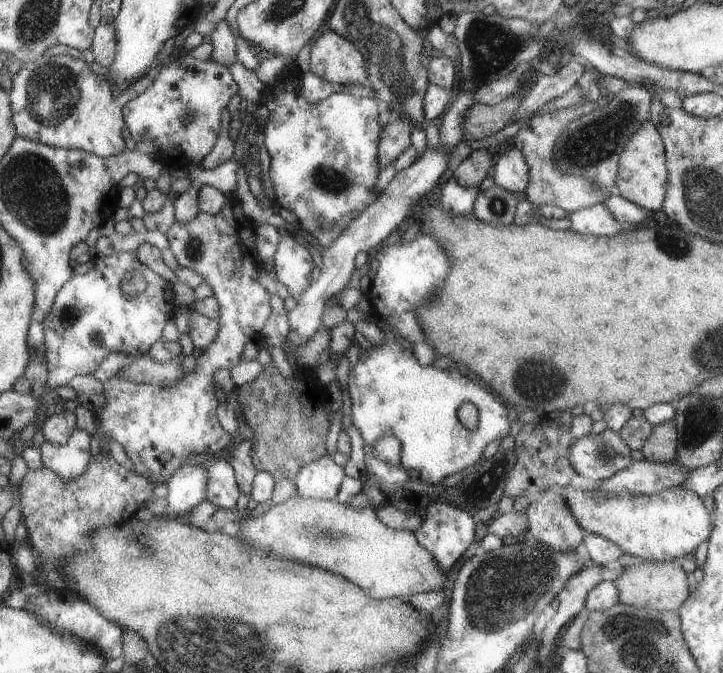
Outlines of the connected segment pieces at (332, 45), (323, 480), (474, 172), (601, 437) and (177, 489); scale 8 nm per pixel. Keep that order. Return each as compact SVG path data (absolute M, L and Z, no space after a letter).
M331 30L314 40L310 70L327 81L345 86L367 83L367 64L361 52L347 38Z
M326 455L303 466L293 480L300 496L334 501L346 478L344 467Z
M483 149L473 150L457 168L452 170L452 180L463 187L478 187L491 168L491 156Z
M607 428L600 434L590 432L573 441L568 460L575 473L595 482L607 479L632 462L627 446Z
M184 465L167 482L167 507L163 516L179 519L207 500L208 475L204 465Z

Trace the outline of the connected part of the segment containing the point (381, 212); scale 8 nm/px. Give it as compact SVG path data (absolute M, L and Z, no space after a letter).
M426 149L422 155L418 156L414 165L393 176L391 182L381 190L375 201L371 202L354 222L350 223L346 232L343 232L329 249L321 251L323 267L320 269L319 278L313 280L311 285L301 292L301 296L296 299L296 307L287 314L290 322L290 332L286 337L287 347L305 345L319 331L328 299L341 293L348 286L353 272L357 269L355 266L357 254L371 248L379 248L404 218L409 217L419 200L427 197L427 193L438 183L446 169L445 154Z

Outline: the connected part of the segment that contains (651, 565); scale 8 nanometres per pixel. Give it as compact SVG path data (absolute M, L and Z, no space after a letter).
M642 561L631 564L622 570L622 574L613 581L617 590L617 601L621 605L637 609L655 611L675 611L682 606L689 594L686 574L679 566L679 561Z

